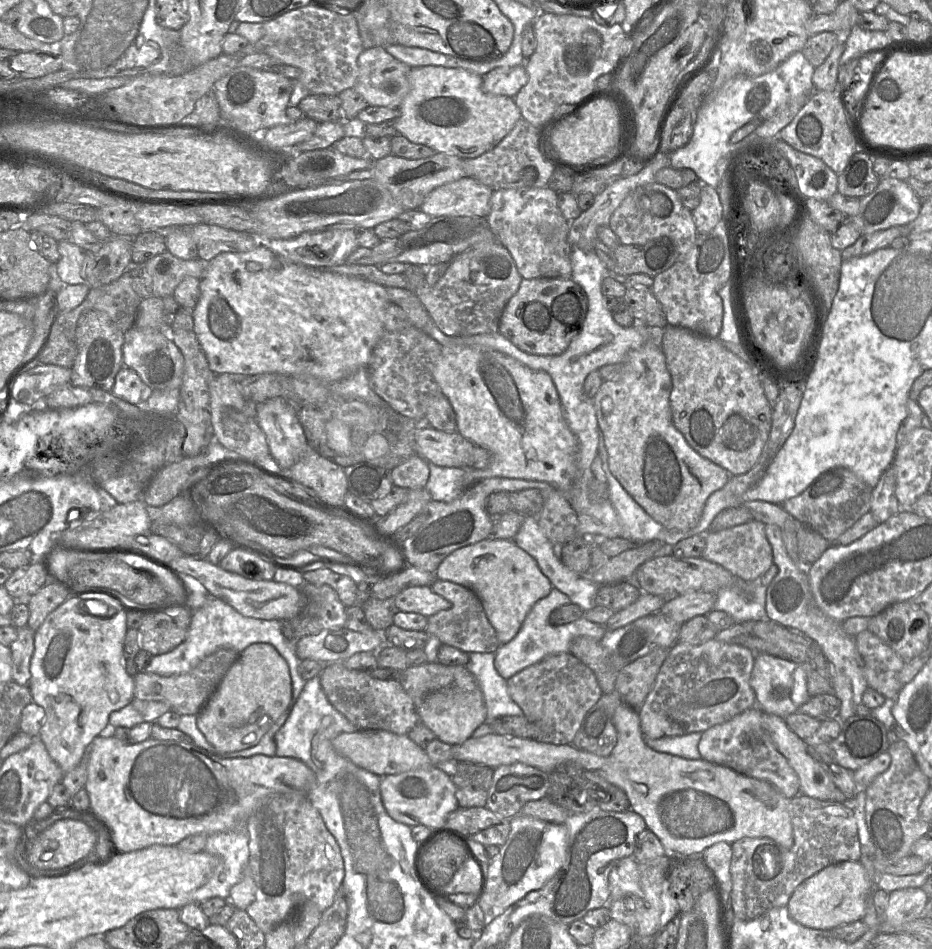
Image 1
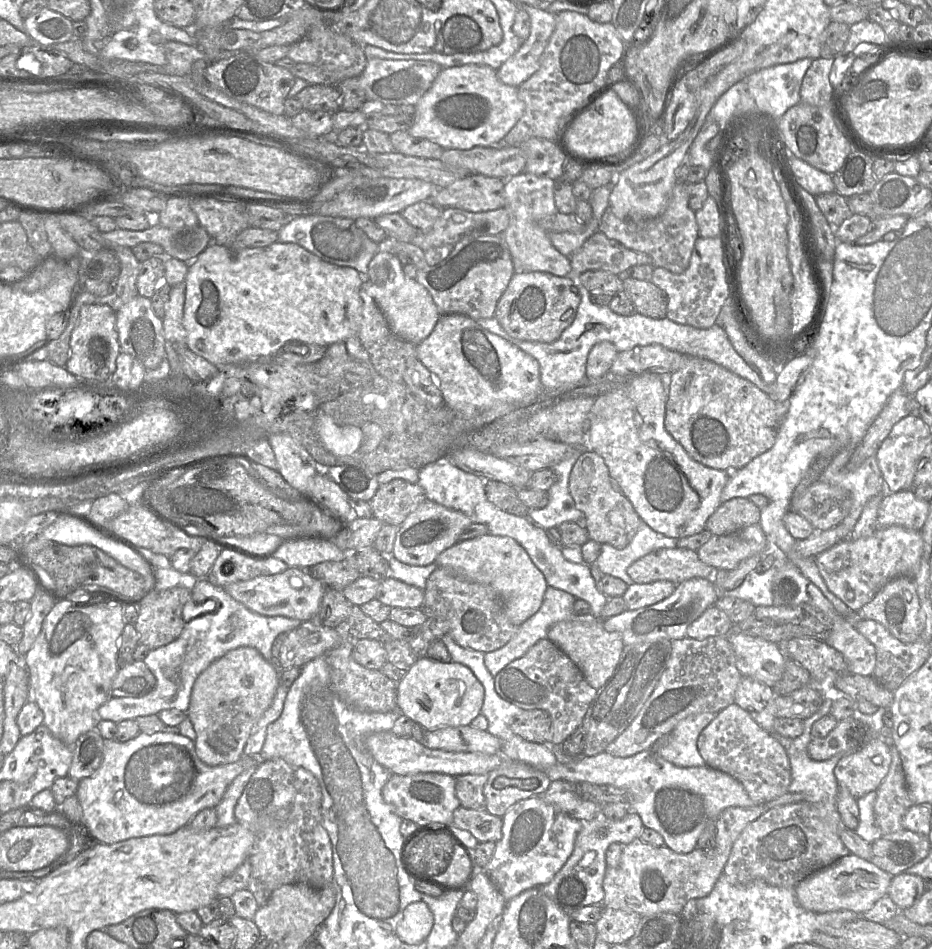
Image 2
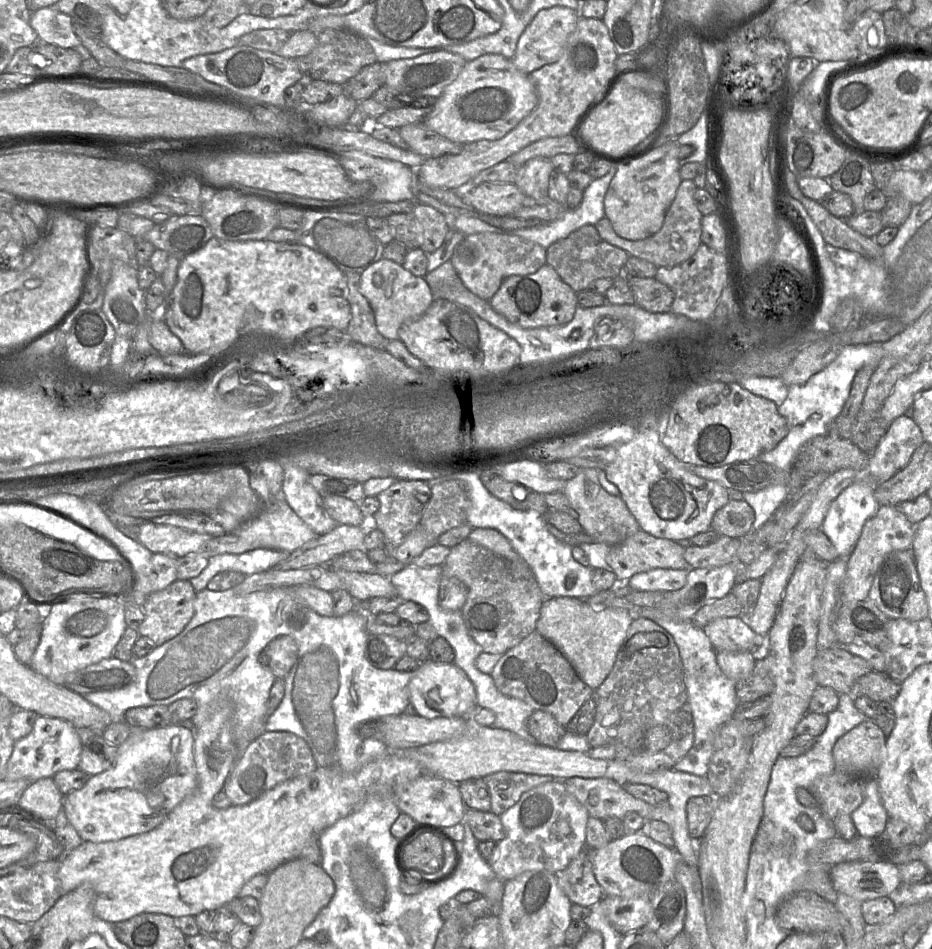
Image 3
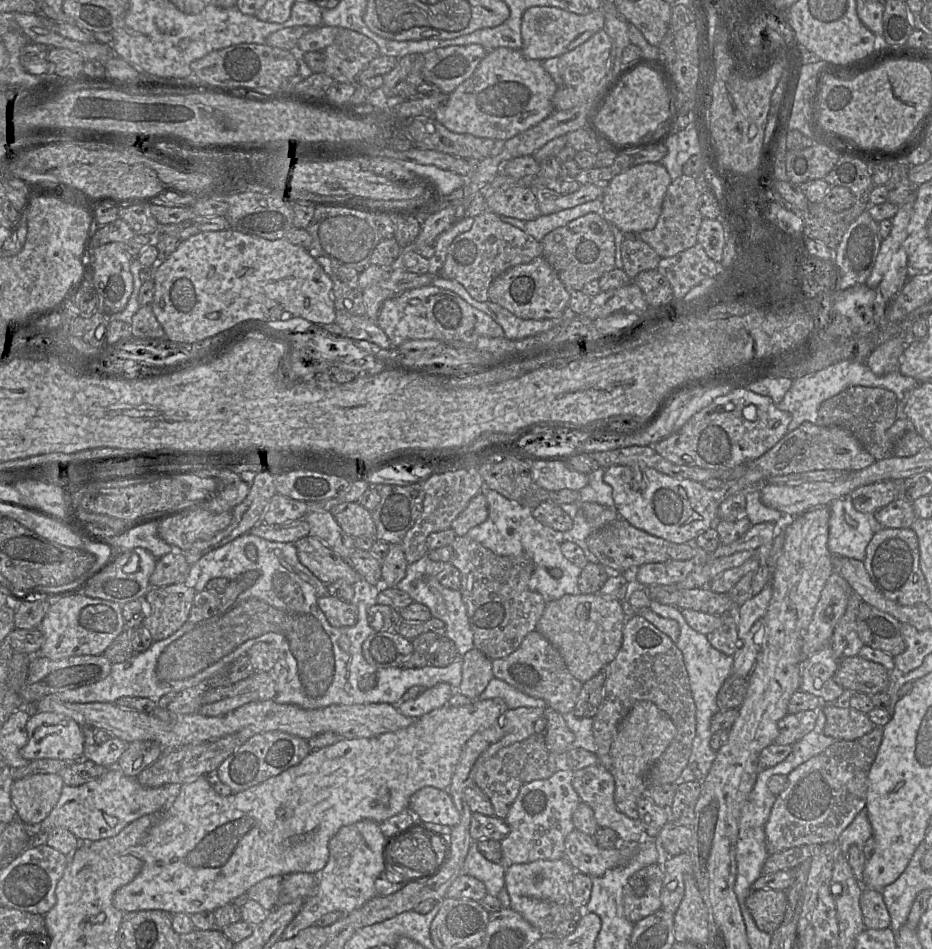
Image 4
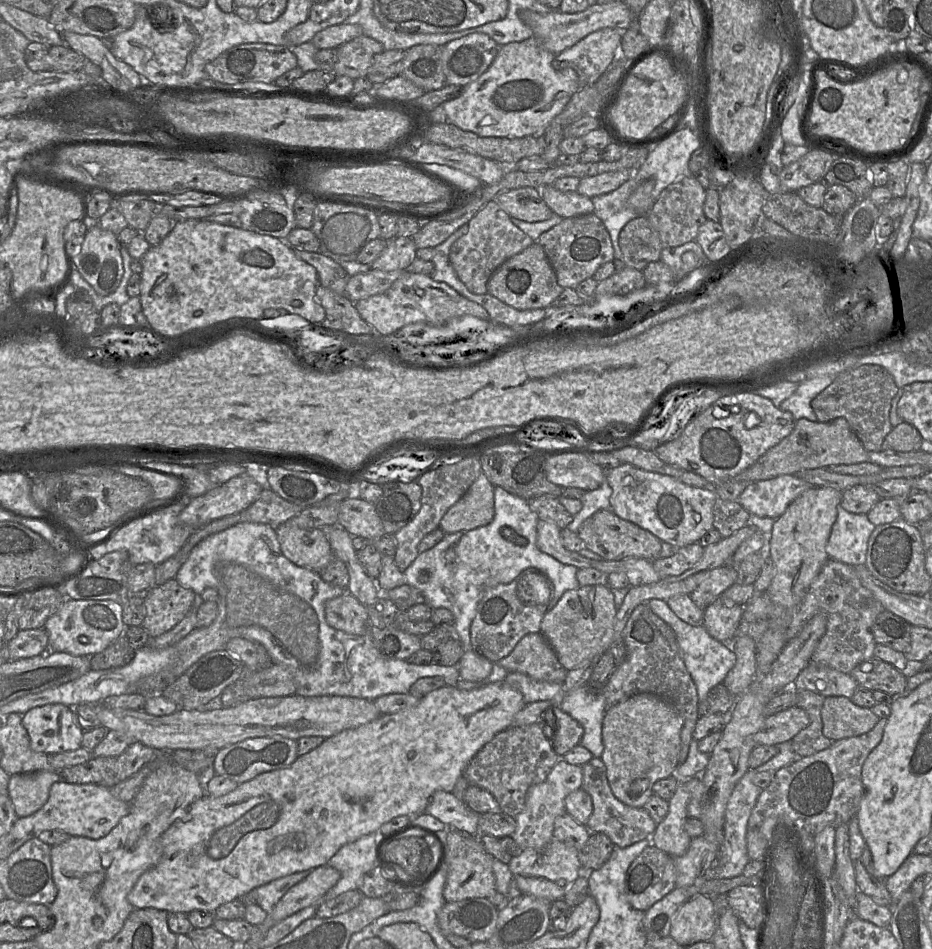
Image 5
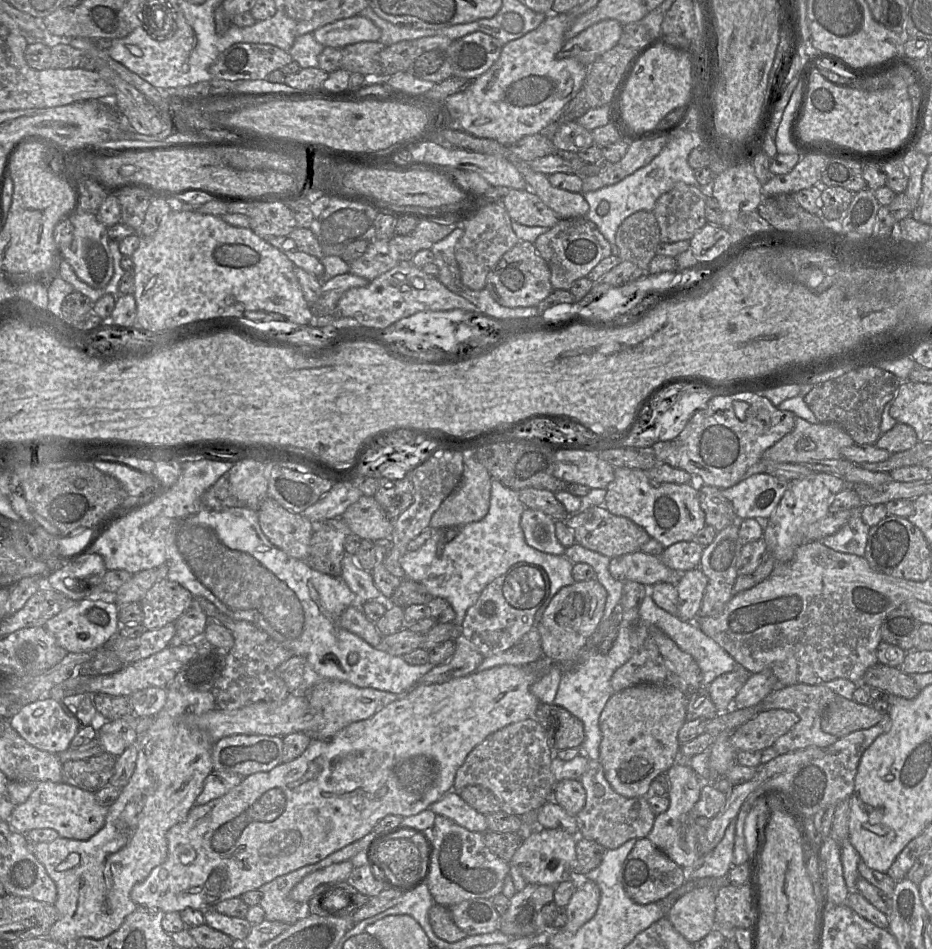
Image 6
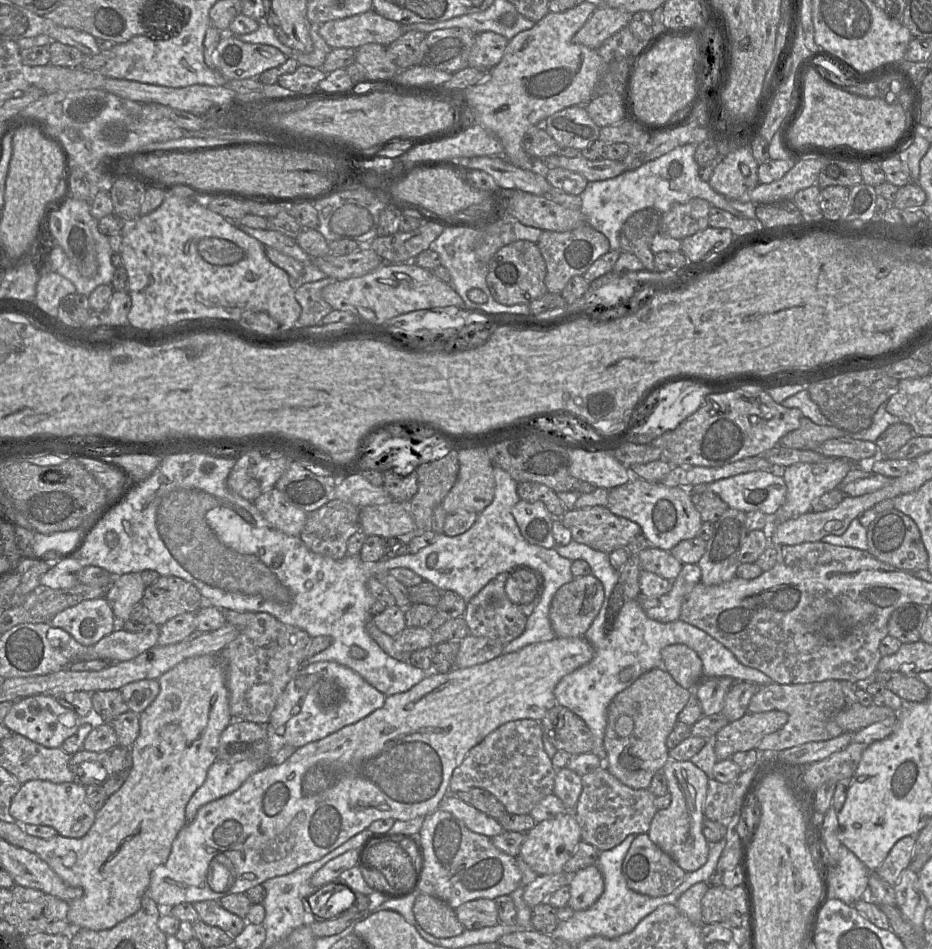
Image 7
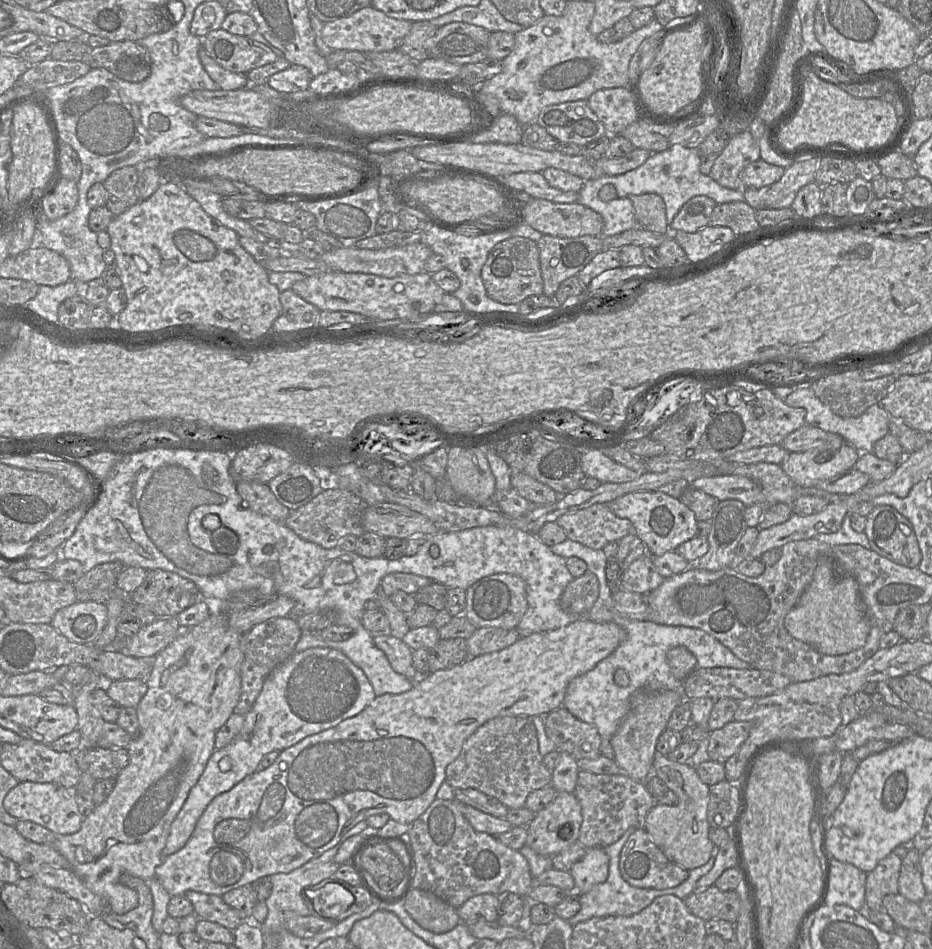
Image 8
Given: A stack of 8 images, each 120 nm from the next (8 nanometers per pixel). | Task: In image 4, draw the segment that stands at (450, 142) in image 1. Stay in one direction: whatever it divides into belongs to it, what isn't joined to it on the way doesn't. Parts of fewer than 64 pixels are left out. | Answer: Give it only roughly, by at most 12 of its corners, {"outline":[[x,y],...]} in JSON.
{"outline":[[489,50],[433,117],[505,141],[554,111],[557,86],[521,50]]}

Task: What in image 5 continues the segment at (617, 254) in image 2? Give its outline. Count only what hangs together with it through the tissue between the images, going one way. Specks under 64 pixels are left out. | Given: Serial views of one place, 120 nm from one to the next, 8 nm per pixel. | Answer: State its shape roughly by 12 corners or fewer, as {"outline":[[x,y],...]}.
{"outline":[[594,213],[563,218],[535,242],[562,288],[614,259]]}

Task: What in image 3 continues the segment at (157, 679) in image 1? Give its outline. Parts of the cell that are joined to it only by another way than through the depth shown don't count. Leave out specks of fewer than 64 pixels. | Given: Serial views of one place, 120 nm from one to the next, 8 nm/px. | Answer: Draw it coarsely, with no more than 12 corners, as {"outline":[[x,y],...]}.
{"outline":[[110,657],[68,675],[63,686],[84,696],[125,688],[132,662]]}

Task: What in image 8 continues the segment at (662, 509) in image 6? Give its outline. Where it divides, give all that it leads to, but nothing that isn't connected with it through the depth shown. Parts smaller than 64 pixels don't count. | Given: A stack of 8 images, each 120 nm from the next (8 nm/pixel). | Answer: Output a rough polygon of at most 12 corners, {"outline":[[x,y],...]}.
{"outline":[[659,491],[609,503],[650,556],[697,535],[695,514]]}

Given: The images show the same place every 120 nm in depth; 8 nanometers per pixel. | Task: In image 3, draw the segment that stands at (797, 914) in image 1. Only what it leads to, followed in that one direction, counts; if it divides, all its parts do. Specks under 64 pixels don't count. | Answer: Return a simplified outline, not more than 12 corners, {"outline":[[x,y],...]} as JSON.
{"outline":[[841,862],[830,877],[838,893],[860,902],[901,885],[899,866]]}

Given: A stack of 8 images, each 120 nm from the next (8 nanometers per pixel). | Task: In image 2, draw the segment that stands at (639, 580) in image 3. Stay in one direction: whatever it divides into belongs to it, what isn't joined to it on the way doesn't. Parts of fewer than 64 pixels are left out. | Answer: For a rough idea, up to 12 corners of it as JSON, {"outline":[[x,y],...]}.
{"outline":[[633,583],[623,594],[626,610],[665,599],[676,584]]}

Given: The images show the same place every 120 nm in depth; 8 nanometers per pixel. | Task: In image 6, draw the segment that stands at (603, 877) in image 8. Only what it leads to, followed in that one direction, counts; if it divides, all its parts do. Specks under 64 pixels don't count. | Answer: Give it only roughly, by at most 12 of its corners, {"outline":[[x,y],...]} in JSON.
{"outline":[[587,879],[566,906],[560,928],[577,932],[596,913],[598,885]]}

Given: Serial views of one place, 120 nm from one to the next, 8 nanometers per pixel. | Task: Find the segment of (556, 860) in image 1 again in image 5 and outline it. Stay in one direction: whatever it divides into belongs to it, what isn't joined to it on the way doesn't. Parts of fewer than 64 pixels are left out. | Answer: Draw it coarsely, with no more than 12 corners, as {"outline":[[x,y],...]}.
{"outline":[[562,758],[531,786],[511,835],[521,850],[553,839],[582,767]]}

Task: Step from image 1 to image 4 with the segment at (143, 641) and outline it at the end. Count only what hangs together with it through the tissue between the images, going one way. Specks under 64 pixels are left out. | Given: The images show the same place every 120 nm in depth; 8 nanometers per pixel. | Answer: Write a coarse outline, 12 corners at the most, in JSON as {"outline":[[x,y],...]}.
{"outline":[[184,583],[149,589],[142,626],[153,641],[187,623],[196,591]]}

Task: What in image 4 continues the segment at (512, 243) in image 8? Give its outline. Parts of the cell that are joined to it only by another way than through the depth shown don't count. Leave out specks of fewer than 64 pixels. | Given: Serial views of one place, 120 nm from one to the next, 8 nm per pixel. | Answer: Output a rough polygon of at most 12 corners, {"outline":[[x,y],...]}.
{"outline":[[542,255],[488,298],[522,319],[561,319],[570,293]]}

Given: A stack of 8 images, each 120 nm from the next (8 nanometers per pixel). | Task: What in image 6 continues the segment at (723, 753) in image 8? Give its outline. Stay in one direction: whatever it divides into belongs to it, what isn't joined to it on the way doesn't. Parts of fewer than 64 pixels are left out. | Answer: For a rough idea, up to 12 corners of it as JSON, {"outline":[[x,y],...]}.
{"outline":[[763,710],[733,730],[739,751],[764,750],[799,717]]}

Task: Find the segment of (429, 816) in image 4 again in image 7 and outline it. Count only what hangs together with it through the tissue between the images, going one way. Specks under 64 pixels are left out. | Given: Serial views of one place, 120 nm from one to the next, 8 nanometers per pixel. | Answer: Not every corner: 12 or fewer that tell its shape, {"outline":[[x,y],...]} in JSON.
{"outline":[[446,795],[438,809],[489,838],[504,832],[496,819]]}

